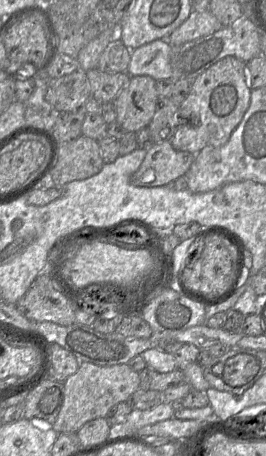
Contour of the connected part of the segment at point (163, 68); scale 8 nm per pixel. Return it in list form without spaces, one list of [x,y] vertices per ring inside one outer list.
[[[158,39],[132,50],[127,72],[130,76],[150,76],[156,81],[173,78],[171,48],[167,39]]]

